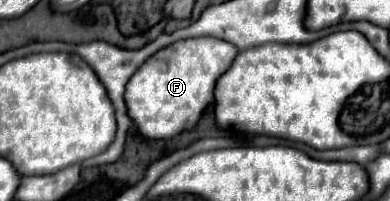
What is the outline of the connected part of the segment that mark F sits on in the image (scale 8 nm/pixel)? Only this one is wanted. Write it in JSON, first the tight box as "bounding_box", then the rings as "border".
{"bounding_box":[125,37,237,139],"border":[[[215,37],[177,41],[149,57],[129,79],[125,103],[129,119],[145,139],[171,139],[197,125],[203,109],[213,103],[217,79],[231,67],[237,47]]]}

